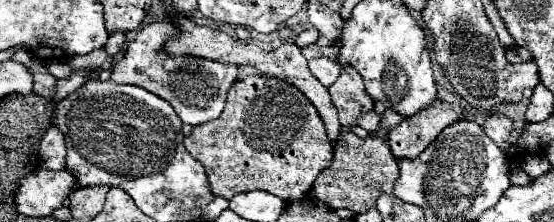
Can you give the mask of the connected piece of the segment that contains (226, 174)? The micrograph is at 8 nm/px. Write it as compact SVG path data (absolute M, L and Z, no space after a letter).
M263 75L237 81L221 117L193 127L185 147L205 167L211 193L223 199L261 189L283 201L297 201L333 159L333 145L313 103L291 83Z

